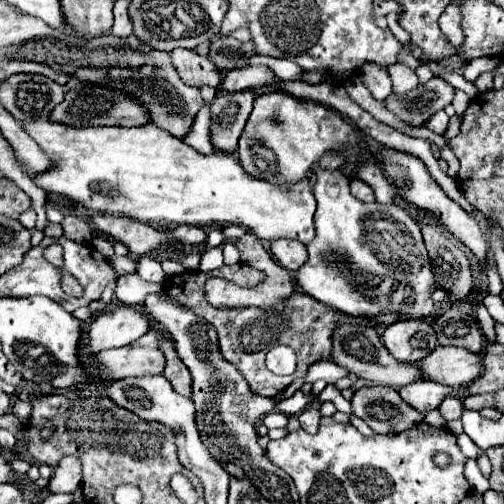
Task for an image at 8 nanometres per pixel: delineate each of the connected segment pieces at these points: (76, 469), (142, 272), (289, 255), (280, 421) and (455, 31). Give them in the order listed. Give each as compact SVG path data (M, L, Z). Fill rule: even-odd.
M66 455L56 465L48 491L50 493L74 493L76 487L80 487L80 483L82 483L82 463L74 455Z
M143 256L138 261L137 273L144 281L150 281L150 283L164 283L166 281L166 273L161 264L149 256Z
M274 239L274 241L270 241L270 251L272 251L274 259L292 273L298 271L308 259L306 245L300 241L294 241L294 239Z
M278 411L268 413L268 415L264 417L264 425L266 425L268 429L274 429L274 427L286 427L286 423L288 423L288 417L286 417L284 413L278 413Z
M452 1L452 5L446 7L446 11L444 11L442 17L440 17L440 29L442 29L442 33L446 35L446 39L448 39L456 49L458 49L458 47L462 45L462 41L464 41L464 33L462 33L462 27L460 27L460 19L462 19L462 15L460 15L460 5L454 3L454 1Z

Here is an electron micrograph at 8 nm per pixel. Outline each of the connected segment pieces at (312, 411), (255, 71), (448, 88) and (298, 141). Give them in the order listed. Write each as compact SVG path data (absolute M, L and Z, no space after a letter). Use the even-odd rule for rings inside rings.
M316 405L306 407L306 409L300 413L298 421L300 421L300 425L302 425L302 429L304 429L306 433L316 433L316 431L318 431L318 425L320 425L320 411L318 411L318 407L316 407Z
M242 67L242 69L234 69L228 71L224 81L220 83L220 91L246 91L246 89L254 89L254 87L262 87L266 83L274 81L274 73L268 67Z
M432 77L428 83L420 83L416 89L412 89L402 97L390 93L384 99L384 105L406 125L422 127L436 111L450 105L452 97L454 97L454 87L440 77Z
M274 91L254 99L254 109L238 141L238 159L254 177L274 185L294 185L330 149L344 153L346 159L362 159L356 133L340 115L320 103L300 101L282 91Z

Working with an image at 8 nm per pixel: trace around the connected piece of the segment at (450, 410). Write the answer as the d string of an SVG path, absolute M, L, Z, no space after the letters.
M446 397L446 399L442 401L442 405L438 407L438 411L442 413L442 417L446 417L446 421L460 419L462 409L464 409L464 405L462 405L462 401L456 399L456 397Z

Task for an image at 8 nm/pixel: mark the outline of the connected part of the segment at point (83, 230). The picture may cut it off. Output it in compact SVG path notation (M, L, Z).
M68 215L62 223L62 229L64 229L64 235L72 241L78 241L78 243L90 243L92 241L92 229L90 225L80 219L80 217L72 217Z

